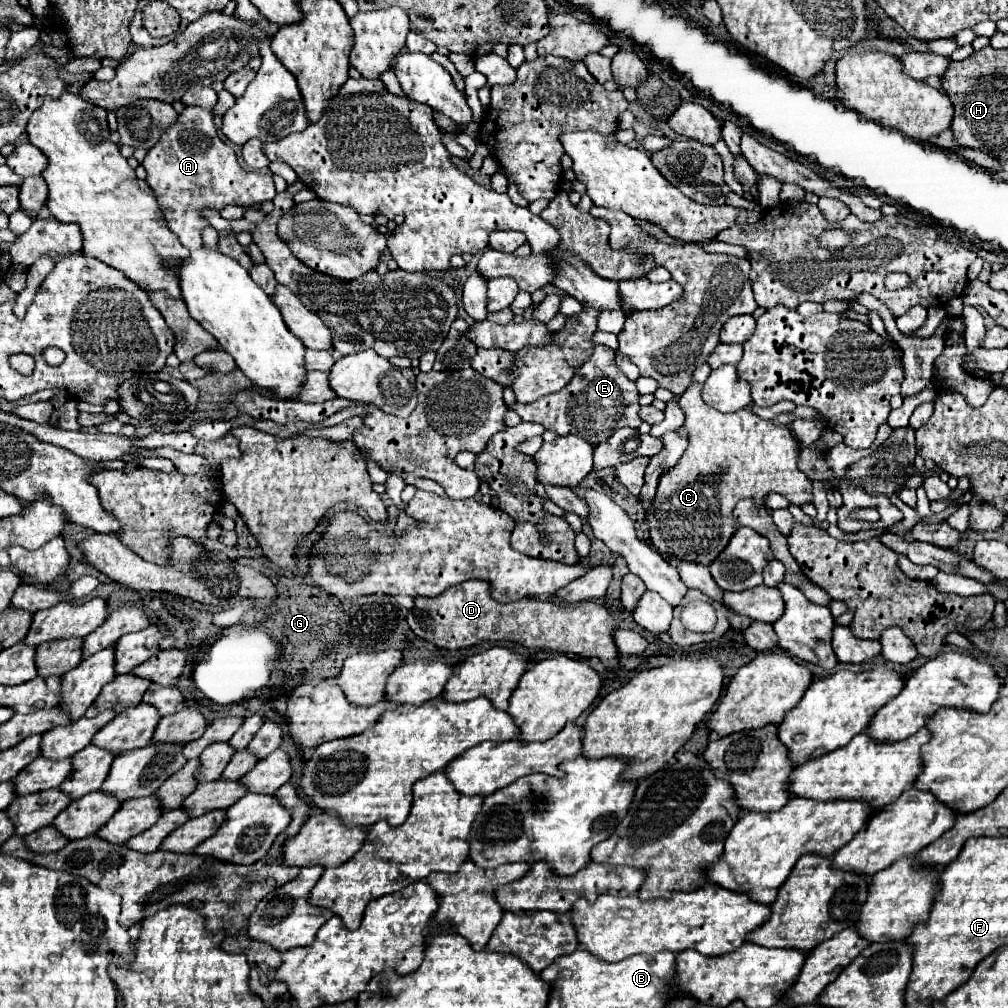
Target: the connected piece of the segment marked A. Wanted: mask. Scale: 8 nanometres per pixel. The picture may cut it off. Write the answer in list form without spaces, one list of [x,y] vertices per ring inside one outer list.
[[[196,106],[184,108],[178,122],[164,132],[154,148],[148,150],[142,166],[148,172],[146,182],[156,192],[156,200],[170,230],[188,250],[196,250],[204,244],[202,230],[210,226],[202,216],[204,210],[222,210],[230,204],[248,206],[274,200],[276,196],[272,176],[244,170],[238,164],[234,150],[218,138],[212,112]]]

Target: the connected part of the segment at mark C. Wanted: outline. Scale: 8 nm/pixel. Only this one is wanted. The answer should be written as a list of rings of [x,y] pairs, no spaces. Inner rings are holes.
[[[690,384],[688,390],[678,400],[685,422],[682,429],[687,432],[688,448],[678,460],[672,472],[660,478],[656,498],[652,506],[646,510],[646,522],[650,532],[650,542],[656,550],[668,560],[682,562],[698,562],[710,566],[718,554],[728,546],[732,534],[736,532],[734,522],[734,506],[738,500],[750,498],[756,506],[766,506],[766,496],[772,492],[782,494],[790,504],[810,504],[812,502],[812,482],[798,470],[798,440],[794,438],[788,426],[774,426],[770,420],[758,418],[750,408],[742,408],[740,412],[722,414],[712,406],[704,404],[700,396],[700,384]]]

